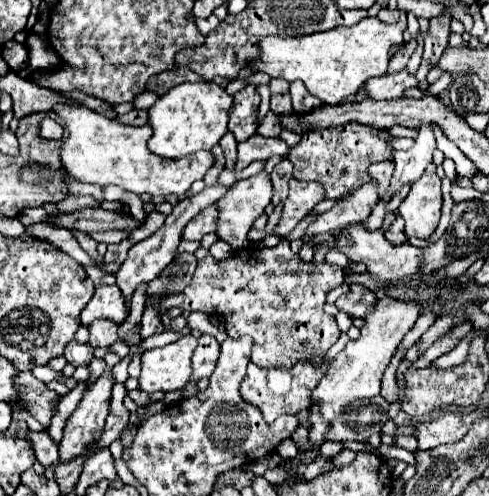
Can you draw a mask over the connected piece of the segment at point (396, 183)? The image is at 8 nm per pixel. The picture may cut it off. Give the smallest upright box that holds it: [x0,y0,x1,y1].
[391,125,435,191]

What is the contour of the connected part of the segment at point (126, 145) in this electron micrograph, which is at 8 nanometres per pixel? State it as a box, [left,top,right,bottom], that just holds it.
[53,105,215,195]

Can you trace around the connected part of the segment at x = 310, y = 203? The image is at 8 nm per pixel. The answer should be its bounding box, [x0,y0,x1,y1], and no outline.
[273,181,323,237]

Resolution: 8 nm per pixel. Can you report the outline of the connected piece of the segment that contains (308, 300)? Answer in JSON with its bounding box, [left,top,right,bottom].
[155,243,345,369]

